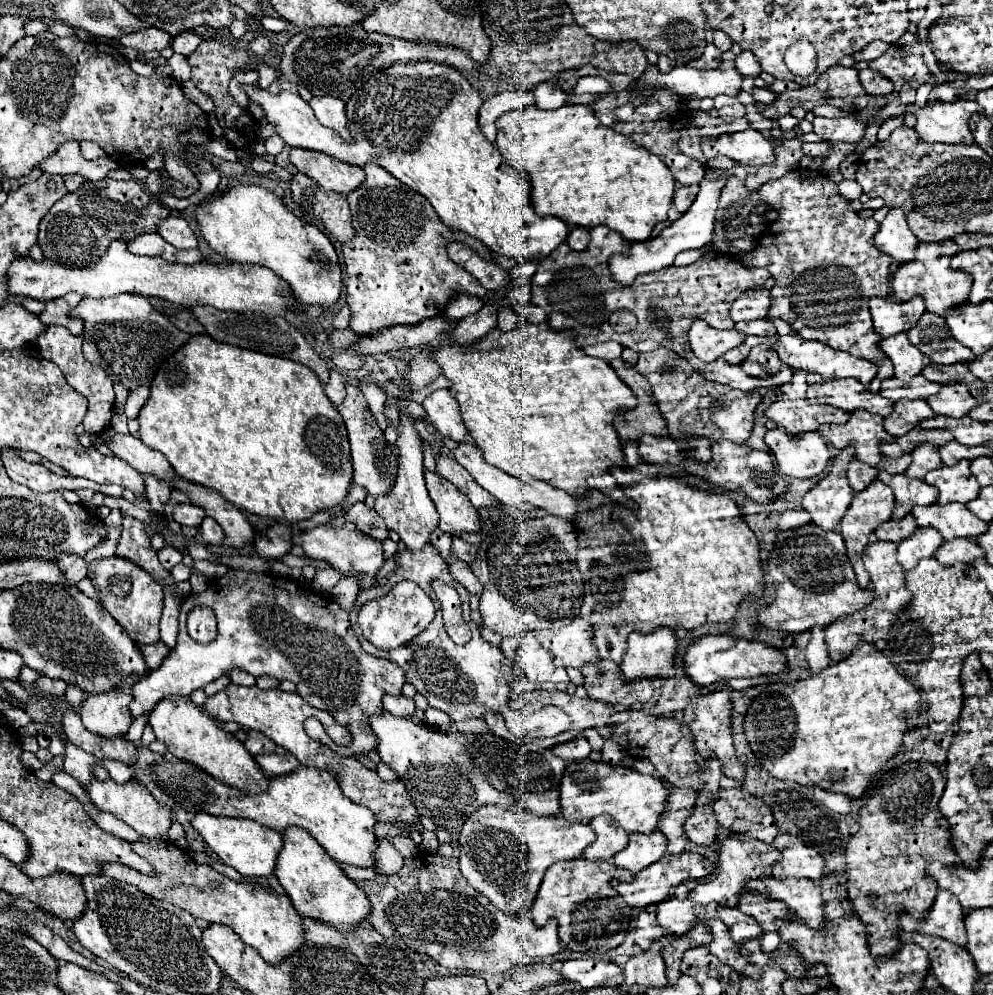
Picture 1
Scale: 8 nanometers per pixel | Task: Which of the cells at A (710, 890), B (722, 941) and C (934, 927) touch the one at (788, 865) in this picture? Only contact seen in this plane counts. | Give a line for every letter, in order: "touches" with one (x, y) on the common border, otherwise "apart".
A: touches (778, 851)
B: apart
C: apart

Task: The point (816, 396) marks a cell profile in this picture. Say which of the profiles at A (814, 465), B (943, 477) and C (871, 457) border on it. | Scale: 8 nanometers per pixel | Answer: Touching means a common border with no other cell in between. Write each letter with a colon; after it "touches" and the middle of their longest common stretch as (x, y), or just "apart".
A: apart
B: apart
C: touches (868, 411)

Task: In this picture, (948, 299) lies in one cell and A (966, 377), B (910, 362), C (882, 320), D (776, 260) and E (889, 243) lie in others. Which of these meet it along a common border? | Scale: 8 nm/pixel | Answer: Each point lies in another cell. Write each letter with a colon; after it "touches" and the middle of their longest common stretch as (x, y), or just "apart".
A: apart
B: apart
C: touches (911, 299)
D: touches (890, 286)
E: touches (915, 255)

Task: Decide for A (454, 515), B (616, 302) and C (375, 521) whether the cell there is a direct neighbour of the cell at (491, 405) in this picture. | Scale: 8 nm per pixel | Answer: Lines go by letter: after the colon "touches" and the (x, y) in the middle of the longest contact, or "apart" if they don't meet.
A: apart
B: touches (563, 332)
C: apart

